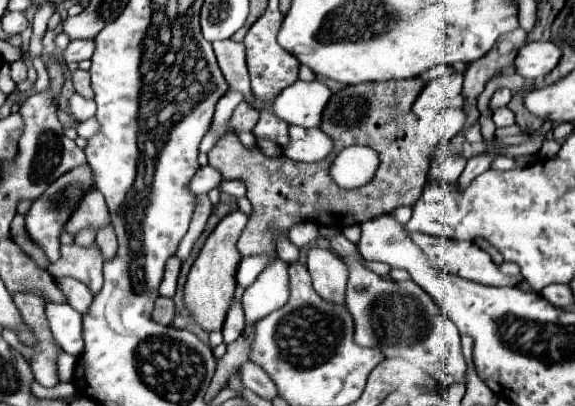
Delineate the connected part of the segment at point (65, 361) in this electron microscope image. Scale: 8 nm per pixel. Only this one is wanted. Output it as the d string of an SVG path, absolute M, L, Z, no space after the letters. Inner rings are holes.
M64 350L58 352L58 376L60 382L70 382L74 376L74 366L76 366L76 358L66 354Z

